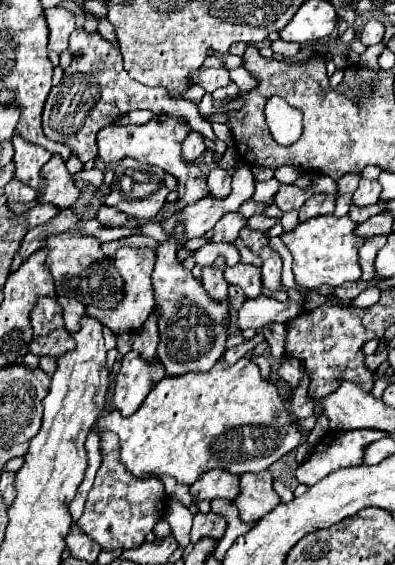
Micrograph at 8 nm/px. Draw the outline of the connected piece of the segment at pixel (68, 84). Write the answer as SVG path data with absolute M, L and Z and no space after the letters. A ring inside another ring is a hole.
M75 29L69 39L69 51L73 55L71 65L63 71L63 79L55 85L45 101L43 109L43 133L57 143L67 145L81 163L87 163L97 157L95 135L101 127L111 125L115 119L127 115L135 109L149 109L157 113L181 115L189 121L195 131L201 131L207 139L215 141L215 133L211 125L199 115L195 103L185 99L173 99L169 91L163 87L145 87L129 77L123 69L123 59L119 47L107 39L103 39L97 31L87 33L83 29ZM87 81L87 83L85 83ZM85 85L89 89L85 89Z

